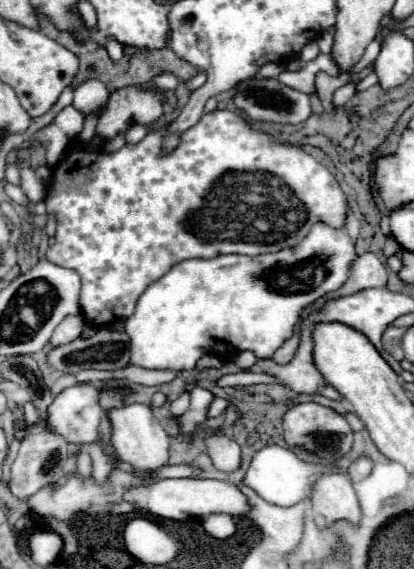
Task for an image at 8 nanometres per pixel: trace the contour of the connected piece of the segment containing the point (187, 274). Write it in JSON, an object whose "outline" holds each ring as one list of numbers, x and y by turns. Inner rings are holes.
{"outline":[[315,224,299,246,285,248,275,254,223,254,209,260,183,260,141,294,133,316,125,320,125,332,131,338,131,364,151,370,191,370,207,352,223,356,243,350,255,352,257,358,271,358,273,352,291,336,295,322,299,322,299,312,319,296,343,286,349,264,355,258,355,246,345,228,337,230,327,224]]}

